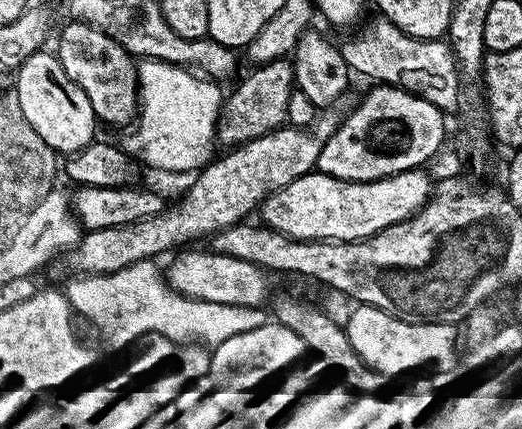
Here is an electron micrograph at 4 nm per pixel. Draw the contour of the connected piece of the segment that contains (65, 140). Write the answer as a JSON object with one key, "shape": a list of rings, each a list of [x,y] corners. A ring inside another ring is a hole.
{"shape":[[[43,49],[22,62],[16,72],[18,84],[16,90],[20,97],[20,109],[24,109],[24,117],[28,117],[28,125],[44,137],[44,141],[56,153],[69,157],[75,152],[84,150],[96,139],[94,123],[96,116],[92,109],[92,101],[80,89],[68,73],[64,73],[64,65],[59,61],[57,54]]]}

